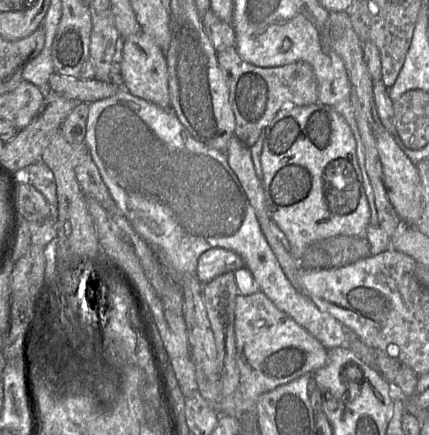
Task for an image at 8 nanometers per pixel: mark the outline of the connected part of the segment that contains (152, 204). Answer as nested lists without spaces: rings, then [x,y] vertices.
[[[126,88],[120,89],[116,94],[106,99],[89,103],[89,113],[86,126],[84,143],[88,148],[89,156],[97,166],[104,184],[116,205],[128,219],[134,230],[142,239],[161,256],[161,263],[170,266],[178,277],[182,274],[196,274],[199,257],[207,250],[223,248],[237,253],[244,261],[245,268],[252,274],[259,291],[262,291],[275,306],[293,318],[300,326],[306,329],[313,337],[320,341],[327,349],[334,347],[347,348],[347,329],[329,313],[321,311],[316,304],[304,293],[297,291],[286,275],[272,251],[265,235],[263,234],[254,209],[249,203],[247,196],[233,170],[230,168],[225,152],[210,148],[196,140],[180,122],[171,108],[162,108],[142,98],[132,95]]]

